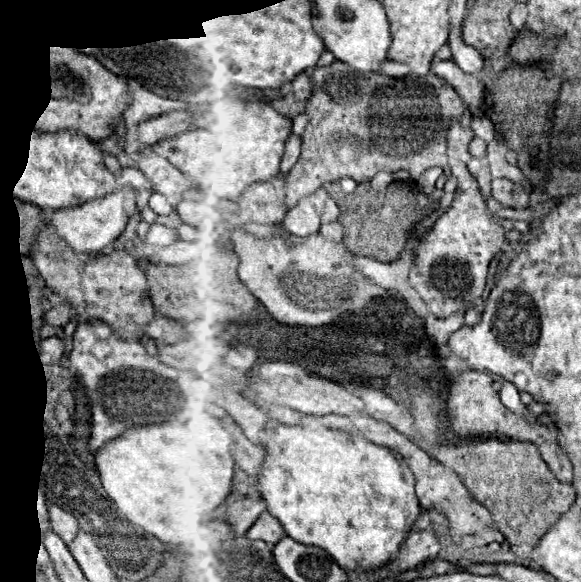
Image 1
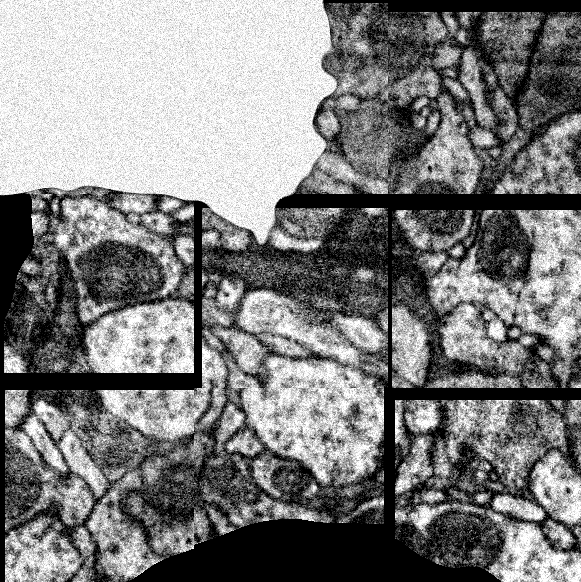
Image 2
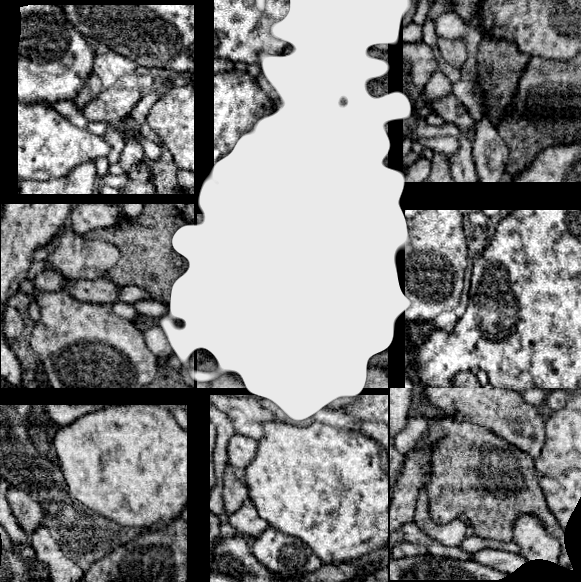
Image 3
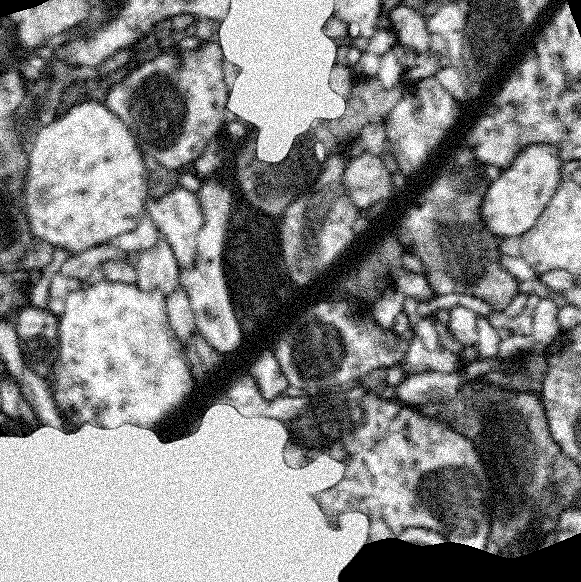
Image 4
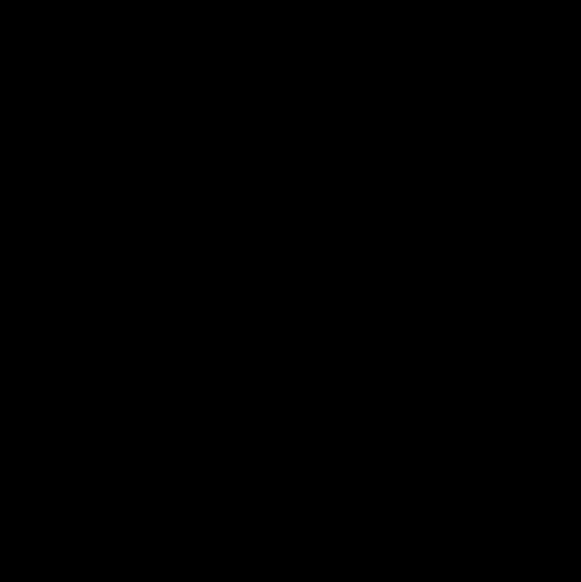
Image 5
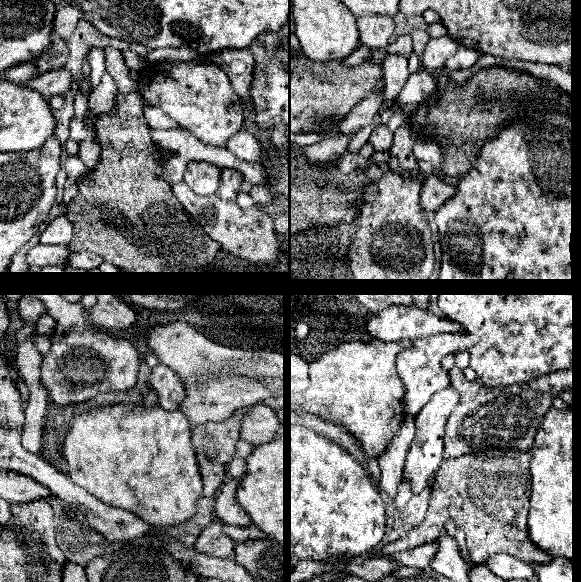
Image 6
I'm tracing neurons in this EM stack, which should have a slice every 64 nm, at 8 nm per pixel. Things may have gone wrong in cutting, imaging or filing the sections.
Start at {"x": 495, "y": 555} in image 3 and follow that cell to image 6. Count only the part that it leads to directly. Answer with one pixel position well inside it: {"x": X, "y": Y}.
{"x": 505, "y": 567}

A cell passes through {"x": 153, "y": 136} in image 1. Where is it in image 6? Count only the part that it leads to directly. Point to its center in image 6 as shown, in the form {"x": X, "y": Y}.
{"x": 55, "y": 83}

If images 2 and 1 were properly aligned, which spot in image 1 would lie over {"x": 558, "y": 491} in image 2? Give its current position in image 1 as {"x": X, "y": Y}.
{"x": 569, "y": 562}

